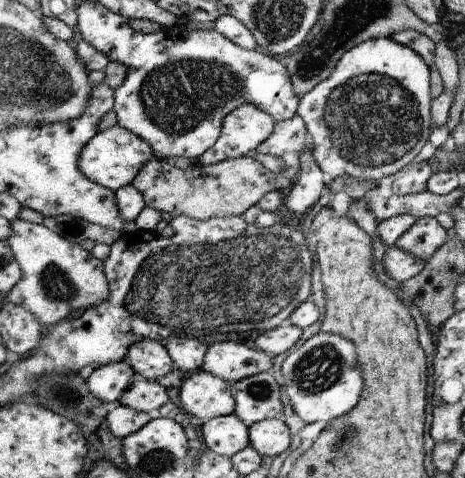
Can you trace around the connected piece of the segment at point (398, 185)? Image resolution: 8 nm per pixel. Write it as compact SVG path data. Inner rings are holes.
M422 161L396 174L392 185L393 194L405 197L426 191L427 184L434 173L430 166L430 162Z

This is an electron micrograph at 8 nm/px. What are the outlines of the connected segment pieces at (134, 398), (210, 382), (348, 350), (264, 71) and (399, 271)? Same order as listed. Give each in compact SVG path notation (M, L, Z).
M142 380L136 381L128 391L122 394L119 404L149 413L156 409L159 410L168 400L166 387L157 381Z
M198 369L183 378L182 408L203 422L234 413L236 395L230 381Z
M319 332L309 338L300 348L294 347L282 362L281 371L282 378L284 378L284 396L290 401L290 406L292 406L292 410L297 414L297 417L306 425L317 420L328 422L346 414L346 412L350 412L358 404L360 394L365 386L364 377L357 366L356 345L353 341L332 333Z
M98 1L80 4L77 13L77 28L82 38L107 55L109 61L120 62L127 68L125 81L114 91L113 109L117 114L117 124L142 137L156 157L167 160L181 157L199 159L218 140L224 120L243 104L257 106L277 121L288 120L297 114L300 98L293 91L289 69L272 55L262 54L258 49L246 50L234 44L216 28L190 26L182 36L173 39L167 36L165 28L151 33L135 31L129 25L129 19L113 13Z
M395 244L386 249L381 261L385 273L399 283L403 283L420 274L426 262L419 261L409 252L399 249Z

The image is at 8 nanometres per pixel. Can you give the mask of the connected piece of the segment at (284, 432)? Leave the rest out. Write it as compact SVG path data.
M278 417L264 419L248 427L249 444L266 460L284 452L290 446L291 435L288 426Z

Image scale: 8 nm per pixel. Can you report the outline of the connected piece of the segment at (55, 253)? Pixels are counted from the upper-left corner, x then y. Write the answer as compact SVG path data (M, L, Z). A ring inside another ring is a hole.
M16 218L12 221L7 245L13 250L22 276L8 292L6 301L24 306L40 321L45 329L68 320L90 307L96 307L111 298L109 281L102 272L102 261L91 251L68 242L43 224Z

